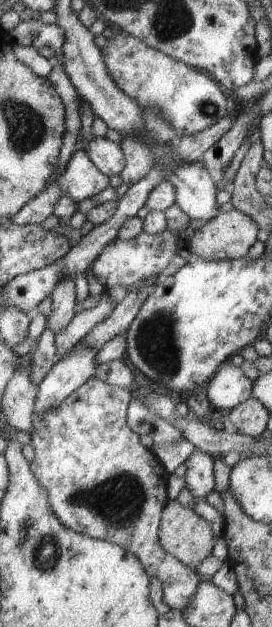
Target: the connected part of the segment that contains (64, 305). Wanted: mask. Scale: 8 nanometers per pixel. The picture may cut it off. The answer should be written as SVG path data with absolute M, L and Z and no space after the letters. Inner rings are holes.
M66 276L56 284L52 292L52 311L47 318L47 327L55 335L61 332L78 313L75 285L72 276Z

